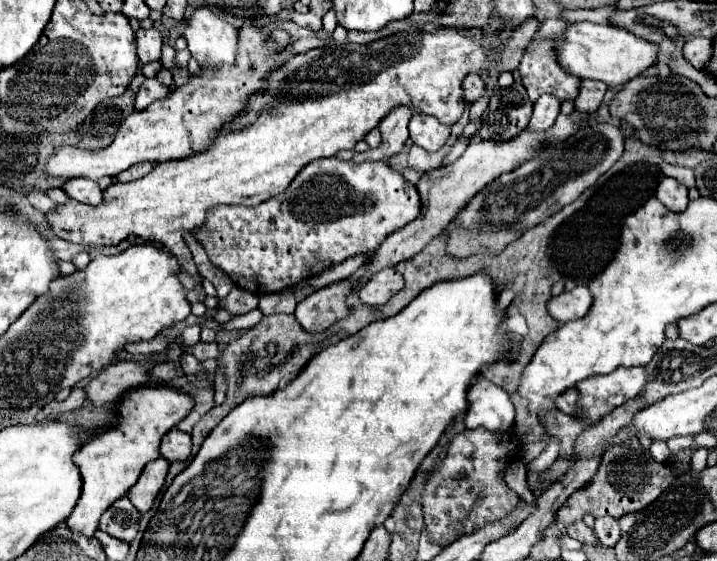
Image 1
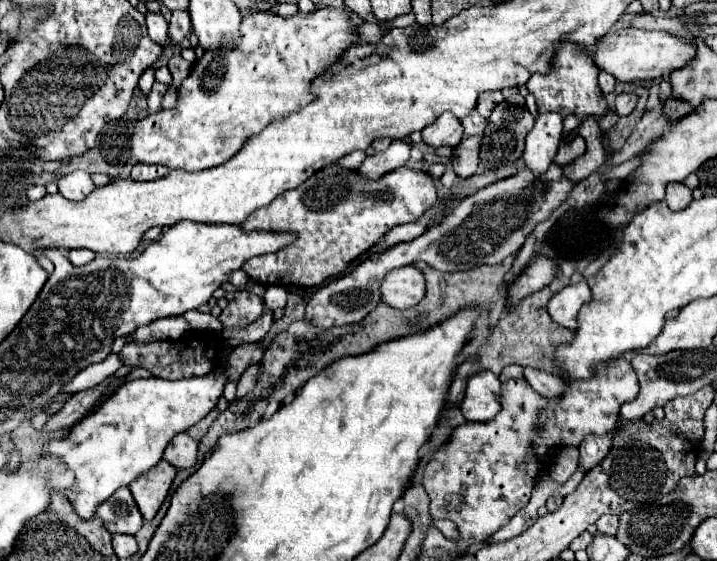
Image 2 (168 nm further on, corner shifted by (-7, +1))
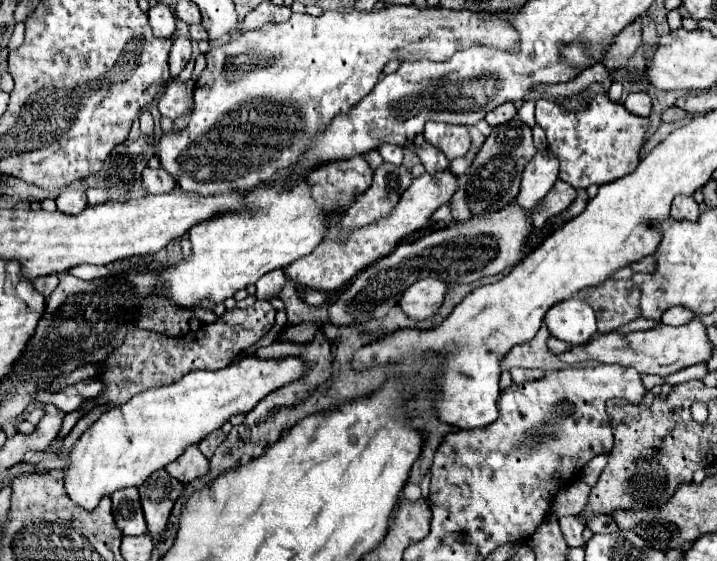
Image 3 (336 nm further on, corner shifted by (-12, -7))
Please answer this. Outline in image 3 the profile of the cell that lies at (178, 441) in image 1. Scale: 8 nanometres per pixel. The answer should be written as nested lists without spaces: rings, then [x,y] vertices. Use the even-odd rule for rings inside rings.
[[[188,446],[182,456],[178,456],[174,462],[166,466],[170,476],[176,476],[180,482],[192,482],[194,478],[200,478],[208,472],[208,458],[198,450],[198,446]]]

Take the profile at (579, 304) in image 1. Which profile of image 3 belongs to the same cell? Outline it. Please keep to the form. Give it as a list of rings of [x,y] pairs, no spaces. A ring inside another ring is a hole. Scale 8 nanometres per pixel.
[[[568,298],[554,304],[546,312],[544,322],[554,338],[568,344],[584,344],[596,332],[596,314],[580,298]]]

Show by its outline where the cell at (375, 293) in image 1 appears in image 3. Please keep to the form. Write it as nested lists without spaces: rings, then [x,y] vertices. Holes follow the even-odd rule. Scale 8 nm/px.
[[[422,278],[422,280],[416,280],[404,292],[398,306],[412,320],[426,320],[438,310],[438,306],[444,300],[444,294],[446,294],[444,282],[436,278]]]

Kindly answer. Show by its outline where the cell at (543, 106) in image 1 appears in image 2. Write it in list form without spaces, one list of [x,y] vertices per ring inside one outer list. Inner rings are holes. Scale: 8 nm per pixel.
[[[557,112],[539,114],[533,130],[525,138],[525,168],[531,168],[531,172],[547,172],[561,144],[561,132],[563,118]]]

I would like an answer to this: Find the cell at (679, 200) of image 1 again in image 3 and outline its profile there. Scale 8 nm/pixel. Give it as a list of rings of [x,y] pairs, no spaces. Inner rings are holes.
[[[676,196],[672,202],[672,212],[670,216],[676,220],[698,220],[698,204],[692,196]]]

